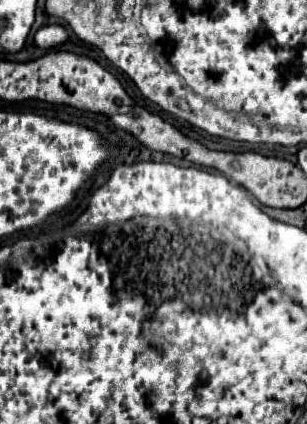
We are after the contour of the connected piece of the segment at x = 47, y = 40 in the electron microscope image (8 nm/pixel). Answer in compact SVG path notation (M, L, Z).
M61 24L41 26L35 34L35 44L39 48L55 48L67 40L67 30Z

